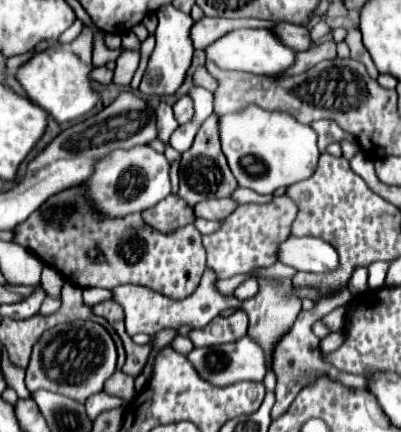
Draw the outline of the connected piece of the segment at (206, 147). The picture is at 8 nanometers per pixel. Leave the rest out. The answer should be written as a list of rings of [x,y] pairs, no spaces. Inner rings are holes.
[[[212,114],[202,124],[202,130],[196,134],[196,140],[194,140],[192,148],[182,154],[178,196],[182,200],[186,200],[188,206],[194,206],[194,204],[198,204],[200,200],[206,200],[206,198],[228,198],[230,192],[236,186],[238,186],[238,182],[232,176],[232,172],[230,172],[230,168],[228,168],[228,164],[224,160],[224,154],[220,152],[218,134],[216,134],[216,114]]]

